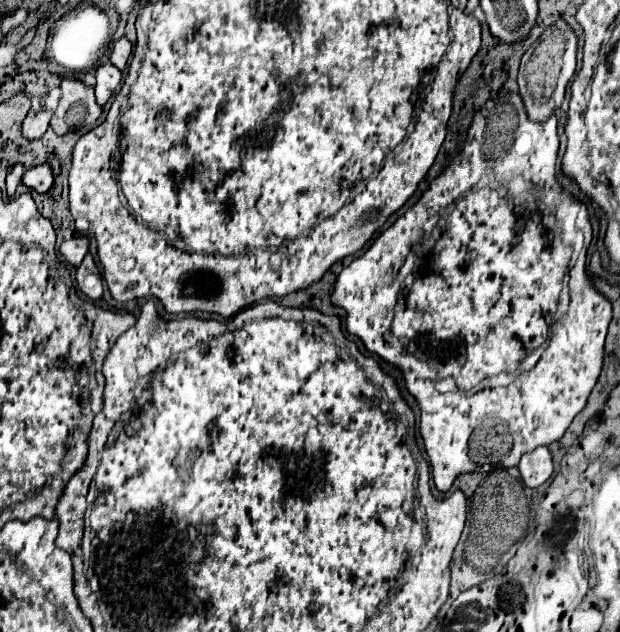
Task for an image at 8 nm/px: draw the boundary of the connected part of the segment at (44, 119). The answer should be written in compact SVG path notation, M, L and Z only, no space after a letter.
M30 110L28 116L26 116L26 120L22 122L24 136L30 138L30 140L40 138L48 130L48 126L50 126L50 116L52 116L50 110L38 110L38 112Z

